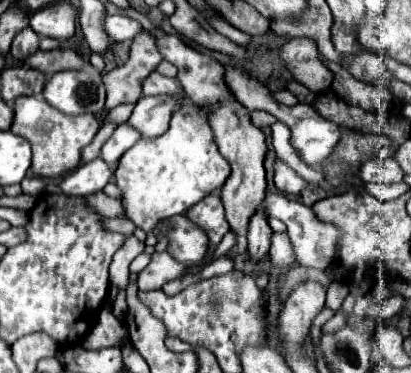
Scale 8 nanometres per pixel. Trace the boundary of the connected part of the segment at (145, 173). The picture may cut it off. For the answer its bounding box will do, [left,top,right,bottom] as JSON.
[114,105,230,246]

